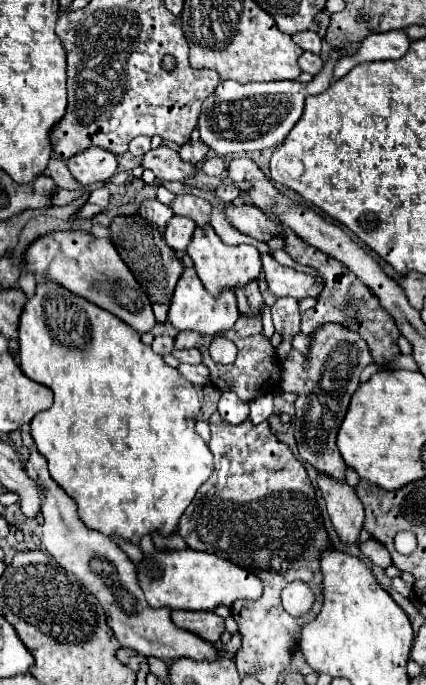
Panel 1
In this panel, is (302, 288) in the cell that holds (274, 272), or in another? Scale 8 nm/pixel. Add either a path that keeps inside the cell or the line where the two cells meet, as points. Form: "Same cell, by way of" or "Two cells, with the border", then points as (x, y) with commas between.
Same cell, by way of (288, 279)

